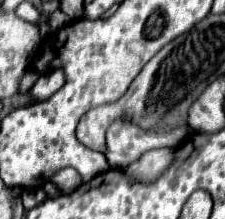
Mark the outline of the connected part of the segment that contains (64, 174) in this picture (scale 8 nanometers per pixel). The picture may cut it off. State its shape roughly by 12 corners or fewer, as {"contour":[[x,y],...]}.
{"contour":[[60,169],[52,181],[70,193],[82,181],[76,169]]}

